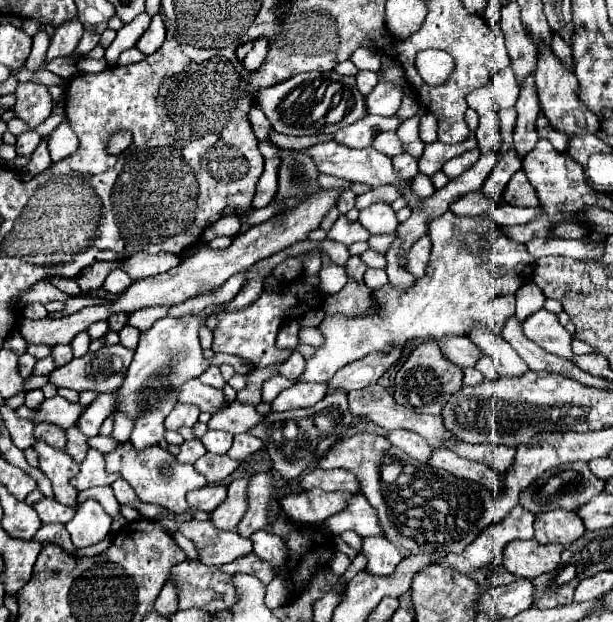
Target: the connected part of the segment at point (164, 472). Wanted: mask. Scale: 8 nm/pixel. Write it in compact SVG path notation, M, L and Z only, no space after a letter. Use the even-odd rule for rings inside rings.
M125 442L115 452L105 454L105 463L107 472L117 472L122 478L125 478L142 502L159 504L173 514L185 514L187 512L195 520L207 520L209 518L209 514L199 512L185 502L185 494L189 490L205 486L207 480L199 472L195 472L195 468L191 464L175 462L175 456L171 452L161 450L159 446L153 446L151 450L143 450L143 454L135 454L135 450L131 450L131 442ZM165 464L169 468L165 468Z

